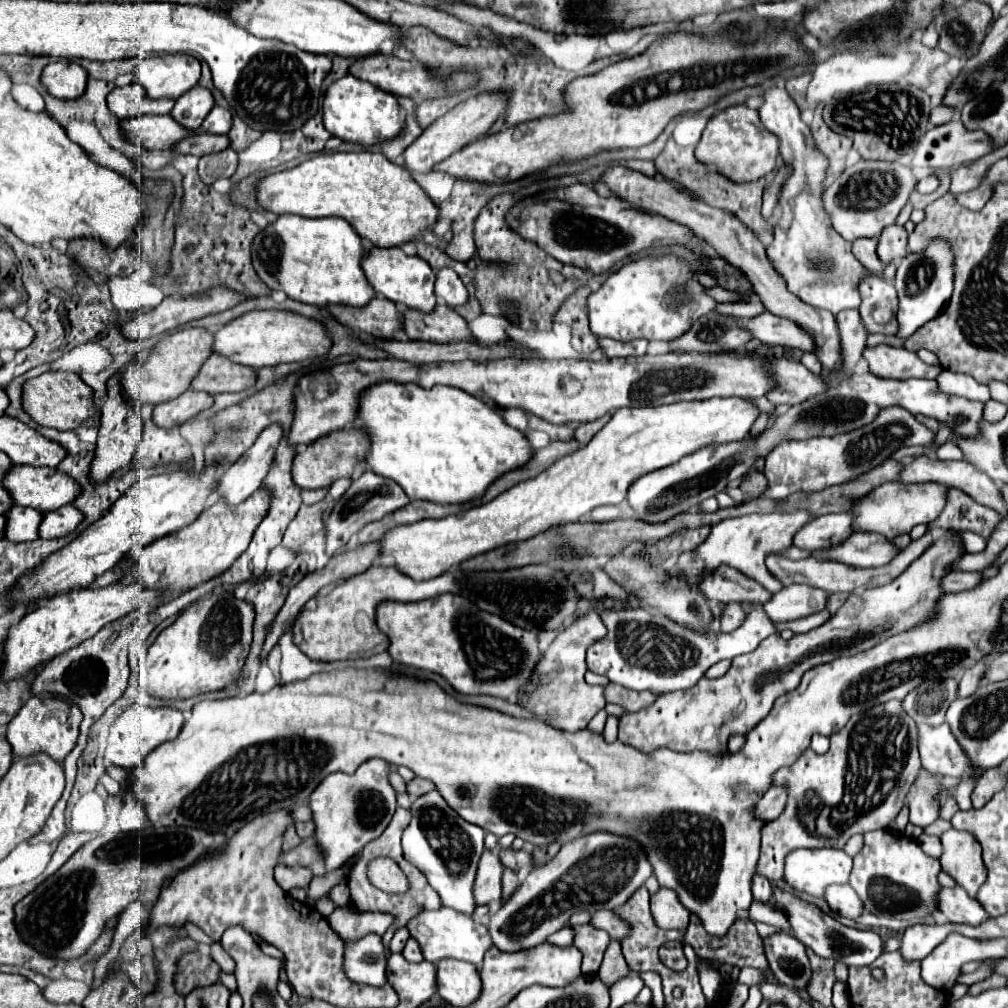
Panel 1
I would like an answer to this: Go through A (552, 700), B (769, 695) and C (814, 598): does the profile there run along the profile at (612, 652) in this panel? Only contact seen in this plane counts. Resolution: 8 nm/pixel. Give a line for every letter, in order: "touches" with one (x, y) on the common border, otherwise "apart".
A: touches (596, 640)
B: touches (757, 646)
C: touches (767, 616)

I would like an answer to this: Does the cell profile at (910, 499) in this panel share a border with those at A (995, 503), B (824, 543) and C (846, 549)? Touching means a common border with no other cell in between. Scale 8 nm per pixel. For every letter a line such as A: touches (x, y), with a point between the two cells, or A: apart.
A: touches (925, 482)
B: touches (853, 520)
C: touches (876, 532)

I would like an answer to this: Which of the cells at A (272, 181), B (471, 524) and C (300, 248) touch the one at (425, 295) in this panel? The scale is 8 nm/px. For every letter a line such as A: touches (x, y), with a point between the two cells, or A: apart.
A: touches (385, 247)
B: apart
C: touches (365, 274)

